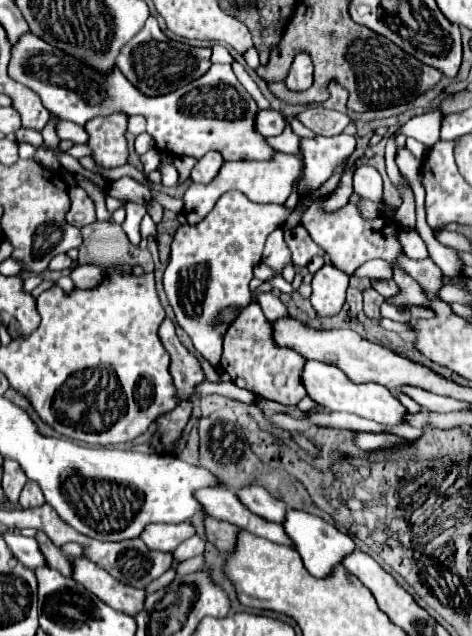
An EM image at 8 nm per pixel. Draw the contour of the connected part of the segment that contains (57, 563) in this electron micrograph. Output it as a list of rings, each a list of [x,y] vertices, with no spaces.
[[[36,532],[36,542],[38,542],[40,552],[42,552],[42,556],[44,556],[44,560],[46,560],[46,564],[50,568],[58,570],[62,576],[72,576],[72,564],[70,564],[70,560],[62,554],[60,548],[56,548],[48,540],[48,536],[44,532]]]

